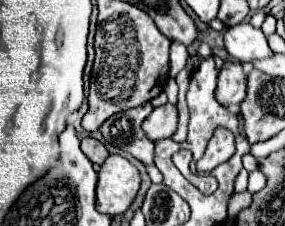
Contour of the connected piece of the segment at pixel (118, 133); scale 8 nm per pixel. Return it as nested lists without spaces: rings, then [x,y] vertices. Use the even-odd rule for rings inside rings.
[[[150,103],[134,107],[106,119],[102,137],[106,143],[134,155],[144,165],[154,165],[154,141],[142,133],[142,121],[150,115]]]

